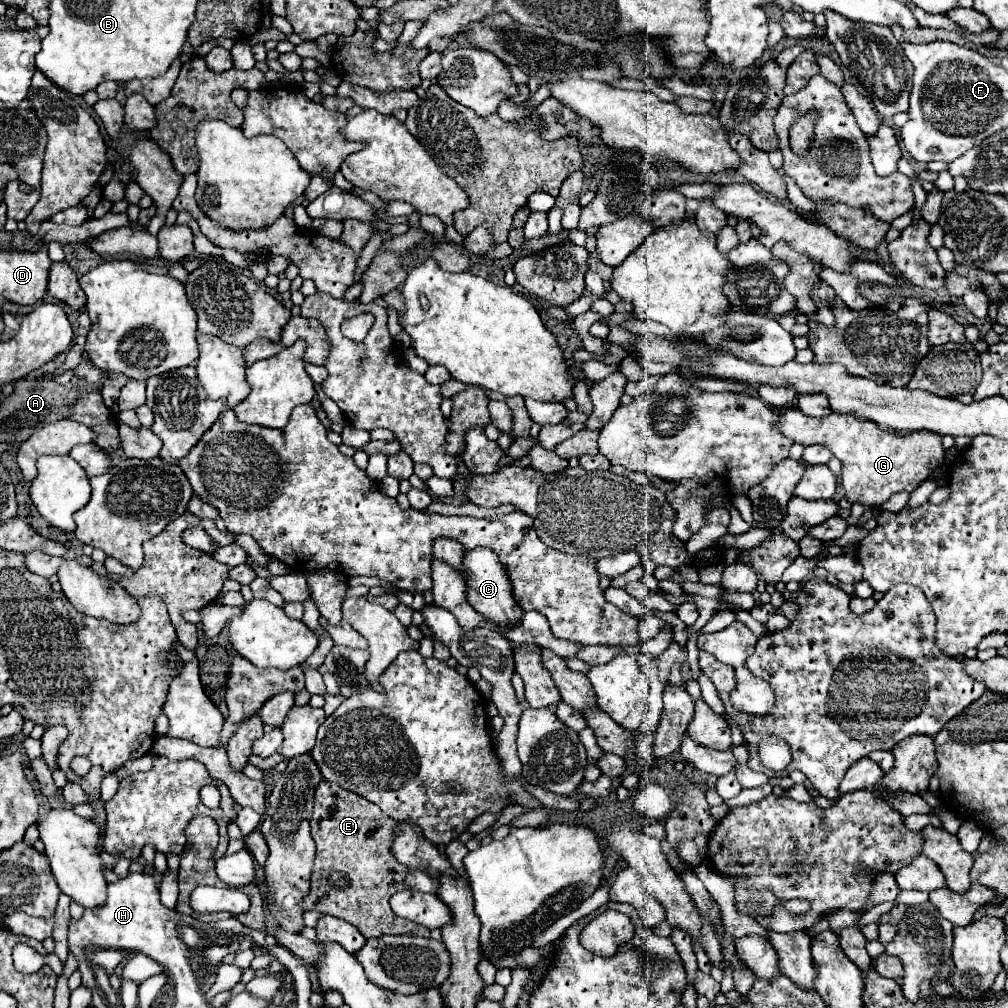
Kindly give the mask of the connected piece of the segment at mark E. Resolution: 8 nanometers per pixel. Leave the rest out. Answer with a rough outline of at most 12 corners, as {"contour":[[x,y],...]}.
{"contour":[[322,780],[304,910],[366,938],[430,936],[396,916],[408,870],[392,818]]}

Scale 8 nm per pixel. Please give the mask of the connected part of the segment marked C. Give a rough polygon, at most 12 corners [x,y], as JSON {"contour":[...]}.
{"contour":[[462,550],[476,612],[512,624],[522,608],[494,550]]}

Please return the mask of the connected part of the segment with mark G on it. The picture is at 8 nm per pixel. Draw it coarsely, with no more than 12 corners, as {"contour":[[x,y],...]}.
{"contour":[[798,406],[778,410],[792,442],[826,446],[850,488],[880,506],[940,476],[934,432],[900,434],[872,420]]}

